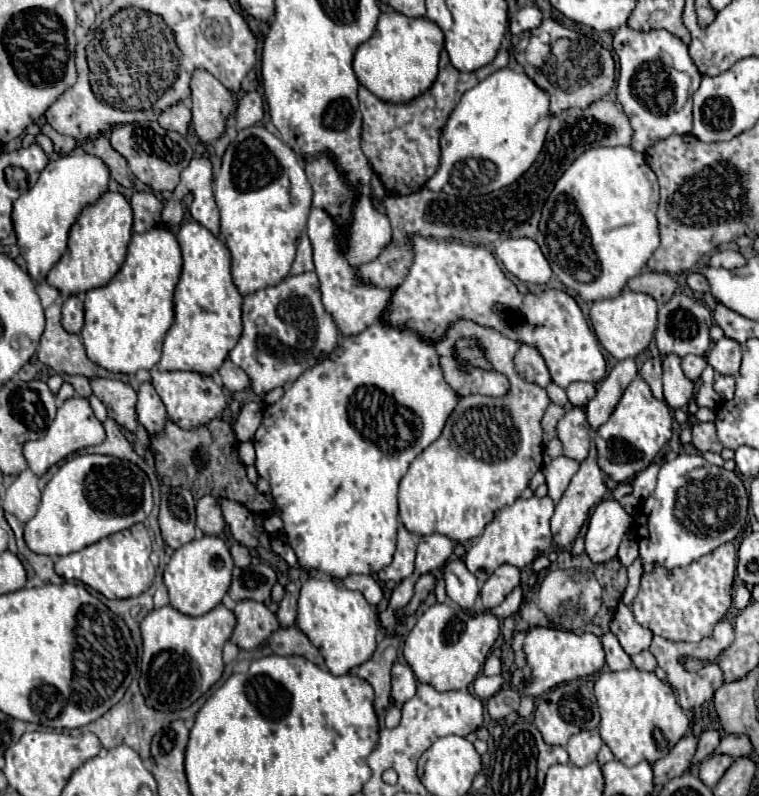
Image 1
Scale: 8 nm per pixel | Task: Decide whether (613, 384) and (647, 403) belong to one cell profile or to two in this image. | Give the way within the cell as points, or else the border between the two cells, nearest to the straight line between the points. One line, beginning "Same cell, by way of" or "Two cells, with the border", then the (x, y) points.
Two cells, with the border (593, 432), (601, 424), (607, 422), (615, 406), (617, 406), (617, 402), (621, 399), (625, 388), (639, 376)

